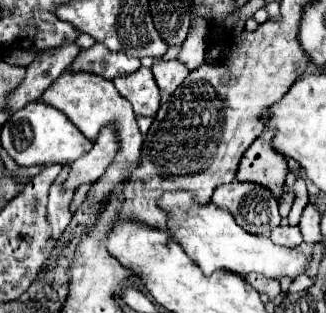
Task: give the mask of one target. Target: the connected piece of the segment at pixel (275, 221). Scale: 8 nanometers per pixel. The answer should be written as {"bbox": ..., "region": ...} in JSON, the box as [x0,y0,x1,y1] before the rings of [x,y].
{"bbox":[211,181,281,235],"region":[[[233,181],[221,185],[211,201],[217,207],[227,207],[235,221],[251,235],[269,235],[281,221],[277,199],[255,183]]]}

